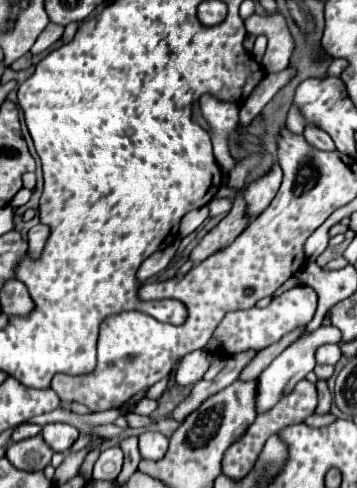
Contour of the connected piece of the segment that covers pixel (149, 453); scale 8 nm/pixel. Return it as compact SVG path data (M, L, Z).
M142 432L138 436L140 440L140 454L146 460L158 460L162 454L166 454L168 448L168 438L160 432Z

